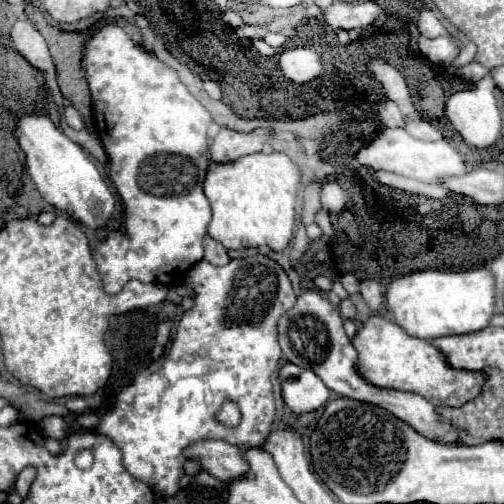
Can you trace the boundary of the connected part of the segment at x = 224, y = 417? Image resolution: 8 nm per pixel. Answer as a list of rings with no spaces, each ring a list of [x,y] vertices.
[[[226,402],[222,408],[220,408],[220,412],[218,412],[218,416],[216,416],[222,424],[226,424],[226,426],[236,426],[238,422],[240,422],[240,410],[238,410],[238,406],[234,404],[234,402]]]

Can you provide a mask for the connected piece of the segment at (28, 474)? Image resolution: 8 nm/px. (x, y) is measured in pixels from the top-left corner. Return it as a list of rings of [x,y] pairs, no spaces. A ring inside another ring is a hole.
[[[26,466],[26,468],[18,474],[16,484],[14,484],[14,490],[16,490],[22,498],[26,498],[26,494],[28,494],[30,484],[32,484],[34,478],[36,478],[36,468],[34,468],[34,466]]]

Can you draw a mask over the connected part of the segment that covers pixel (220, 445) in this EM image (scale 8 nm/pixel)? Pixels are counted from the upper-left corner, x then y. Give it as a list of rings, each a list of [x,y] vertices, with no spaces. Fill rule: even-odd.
[[[222,440],[196,442],[194,446],[186,448],[184,454],[186,458],[198,460],[204,466],[204,470],[208,470],[212,476],[226,484],[244,478],[248,472],[248,462],[244,460],[242,450]]]

